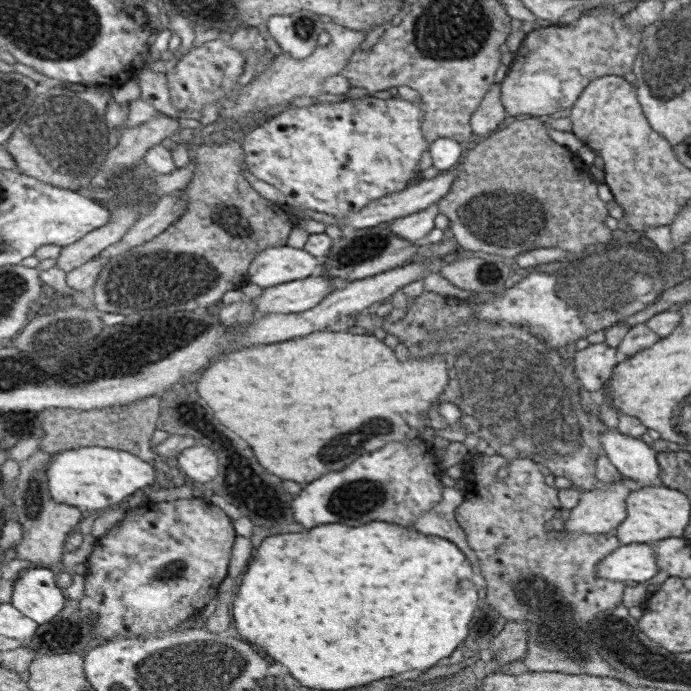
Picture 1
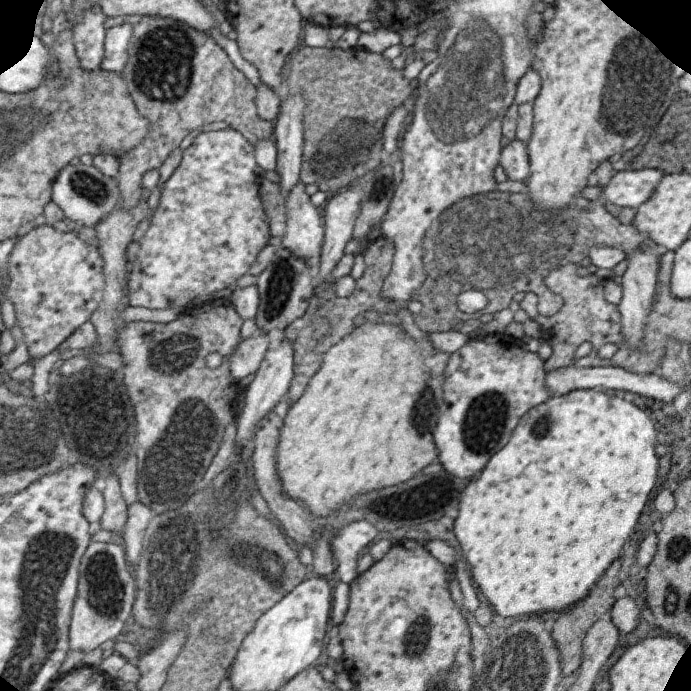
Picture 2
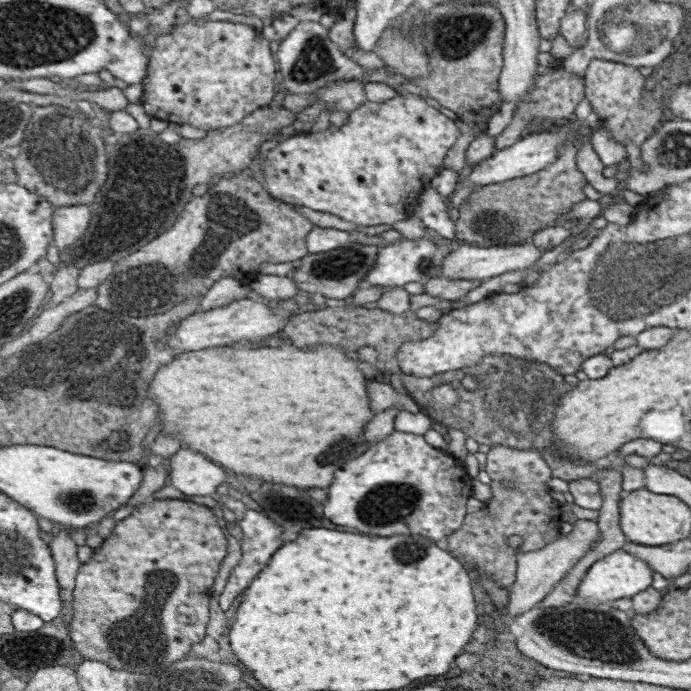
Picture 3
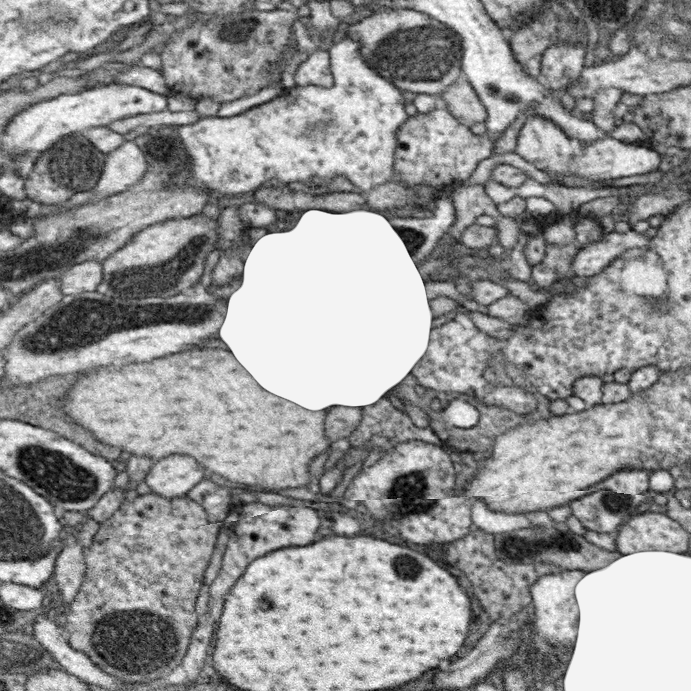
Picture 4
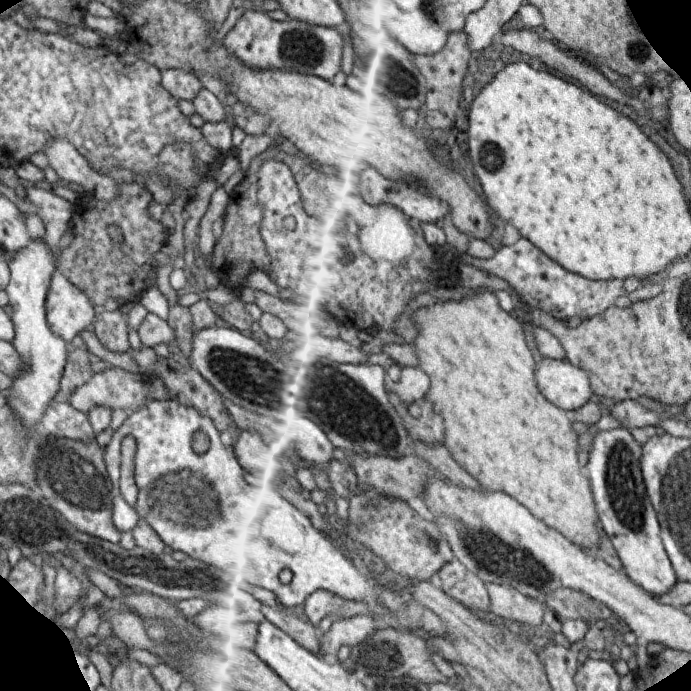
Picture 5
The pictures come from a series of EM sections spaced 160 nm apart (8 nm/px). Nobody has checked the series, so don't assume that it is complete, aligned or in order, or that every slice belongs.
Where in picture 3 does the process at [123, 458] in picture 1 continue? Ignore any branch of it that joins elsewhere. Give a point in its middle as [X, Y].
[69, 490]

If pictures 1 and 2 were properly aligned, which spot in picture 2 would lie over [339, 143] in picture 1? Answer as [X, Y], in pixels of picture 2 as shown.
[183, 225]

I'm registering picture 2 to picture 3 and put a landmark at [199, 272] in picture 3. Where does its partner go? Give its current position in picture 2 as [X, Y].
[197, 415]

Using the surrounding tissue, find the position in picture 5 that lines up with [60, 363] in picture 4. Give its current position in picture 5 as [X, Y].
[535, 545]

